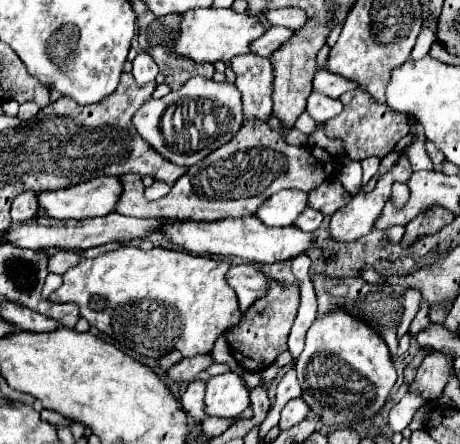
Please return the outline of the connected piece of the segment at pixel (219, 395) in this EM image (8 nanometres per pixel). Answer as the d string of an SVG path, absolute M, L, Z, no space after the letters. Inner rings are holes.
M227 372L209 378L205 394L205 406L209 416L235 418L241 416L249 408L249 404L249 388L239 374Z

